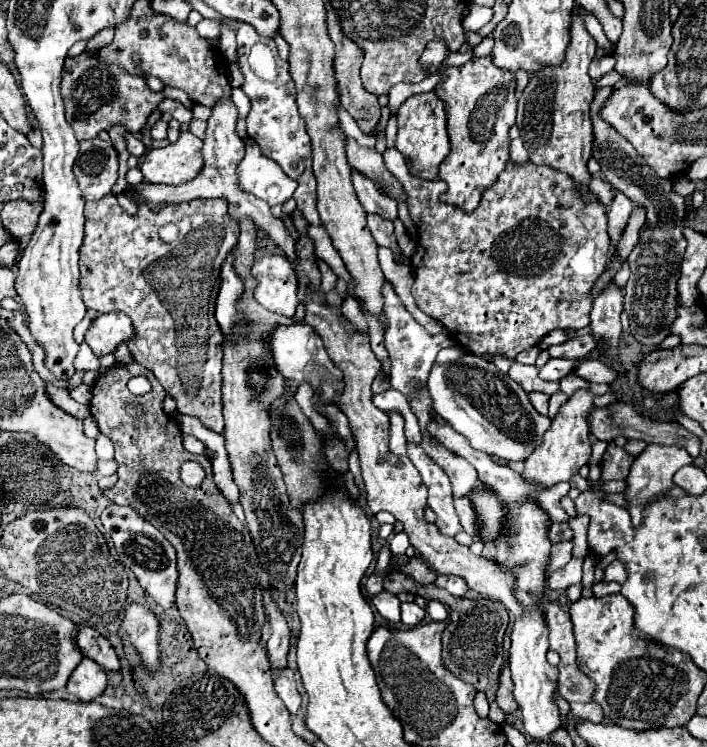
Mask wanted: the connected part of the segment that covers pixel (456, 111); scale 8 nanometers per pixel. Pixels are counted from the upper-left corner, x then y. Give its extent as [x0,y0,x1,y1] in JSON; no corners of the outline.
[435,57,517,213]

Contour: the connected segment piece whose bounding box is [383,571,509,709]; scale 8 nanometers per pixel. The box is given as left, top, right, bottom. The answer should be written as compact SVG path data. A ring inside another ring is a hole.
M389 571L383 579L383 587L391 593L401 593L401 591L407 591L407 593L413 593L413 595L421 595L423 599L437 599L445 605L449 605L451 609L455 609L461 617L461 621L457 625L447 625L445 633L443 633L443 663L445 667L461 677L465 683L473 685L475 689L483 691L489 699L489 705L491 709L497 709L495 707L495 691L499 687L499 671L505 663L505 653L503 653L503 633L505 633L505 627L507 627L507 609L493 601L493 599L463 599L463 597L453 597L449 593L445 593L443 589L437 589L437 585L429 583L429 585L421 585L417 581L413 581L411 577L403 575L401 571Z

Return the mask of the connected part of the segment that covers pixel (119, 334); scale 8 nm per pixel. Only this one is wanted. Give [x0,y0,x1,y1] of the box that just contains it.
[85,311,133,355]

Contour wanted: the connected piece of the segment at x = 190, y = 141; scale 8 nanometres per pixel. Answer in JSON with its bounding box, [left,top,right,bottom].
[141,131,201,185]

